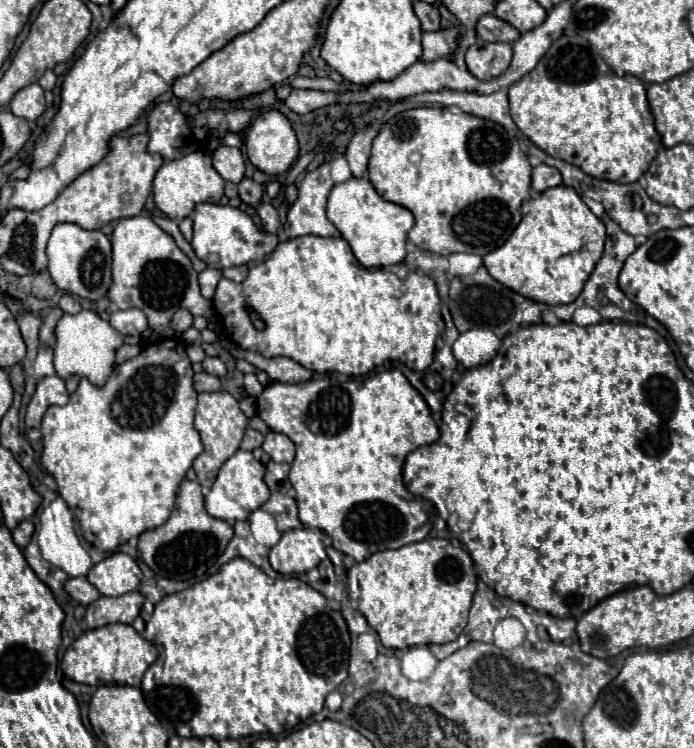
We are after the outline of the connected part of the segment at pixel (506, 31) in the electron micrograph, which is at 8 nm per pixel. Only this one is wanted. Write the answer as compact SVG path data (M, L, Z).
M494 14L482 16L476 26L476 32L486 42L514 42L520 38L520 32L516 28L512 28L508 22L496 18Z

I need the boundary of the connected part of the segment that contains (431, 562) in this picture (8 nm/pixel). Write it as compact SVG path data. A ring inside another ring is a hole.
M426 538L398 550L376 552L368 560L354 564L347 571L346 586L350 598L358 602L358 610L378 632L382 644L402 650L418 644L446 644L462 634L476 590L476 572L470 568L470 554L464 548L442 538Z

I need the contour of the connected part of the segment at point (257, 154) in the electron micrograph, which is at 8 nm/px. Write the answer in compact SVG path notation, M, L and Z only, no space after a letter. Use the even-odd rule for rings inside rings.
M276 108L272 110L266 110L264 114L260 114L252 126L248 128L248 134L244 138L244 146L246 146L246 154L248 154L248 160L264 174L270 174L270 176L280 176L284 174L292 164L294 160L298 158L298 138L294 134L294 128L290 124L290 120Z

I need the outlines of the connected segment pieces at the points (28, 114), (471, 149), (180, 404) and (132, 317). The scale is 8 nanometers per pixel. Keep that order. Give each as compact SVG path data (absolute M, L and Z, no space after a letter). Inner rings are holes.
M30 84L22 88L10 102L10 112L26 120L40 118L44 110L46 110L46 102L44 102L44 90L40 84Z
M436 106L412 108L390 118L374 138L368 162L368 178L374 190L384 200L404 206L414 214L416 224L408 232L408 240L420 250L442 256L452 252L484 256L500 248L522 218L520 204L530 198L530 176L532 166L528 156L520 150L518 140L500 124Z
M162 340L116 366L104 388L96 388L82 378L66 406L50 406L46 410L42 420L42 466L56 480L58 494L80 522L82 536L98 550L114 552L132 536L154 530L168 520L180 482L194 458L204 450L194 428L196 390L192 376L184 342Z
M128 308L128 310L116 310L110 314L110 326L118 330L120 334L132 334L132 336L142 336L148 330L148 320L144 312L138 308Z

